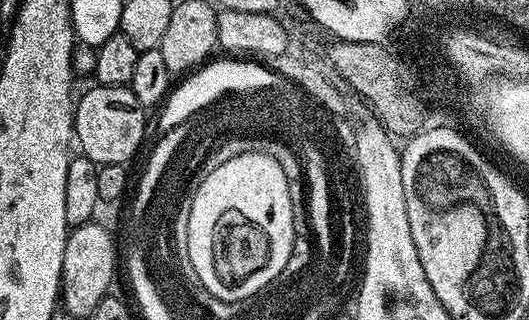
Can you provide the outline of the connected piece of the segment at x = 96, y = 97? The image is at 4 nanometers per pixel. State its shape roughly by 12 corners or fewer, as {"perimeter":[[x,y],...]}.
{"perimeter":[[93,84],[74,105],[74,141],[123,165],[144,141],[145,106],[126,85]]}

